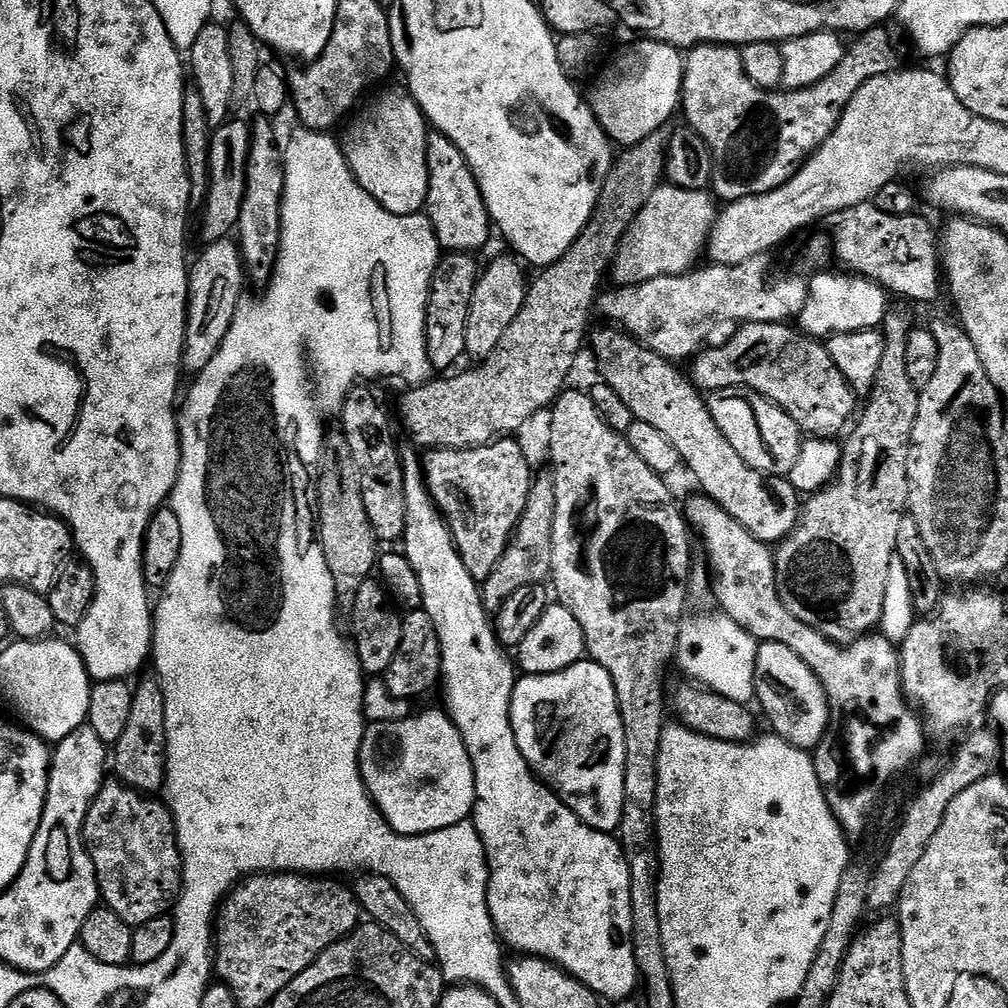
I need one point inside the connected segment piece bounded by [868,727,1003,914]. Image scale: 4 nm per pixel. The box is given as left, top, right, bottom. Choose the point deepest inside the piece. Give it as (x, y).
(979, 756)

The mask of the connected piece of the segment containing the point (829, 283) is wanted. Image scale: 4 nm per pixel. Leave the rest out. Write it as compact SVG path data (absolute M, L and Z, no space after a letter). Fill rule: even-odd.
M840 270L824 271L817 271L809 279L806 306L802 306L798 317L799 331L813 338L827 338L843 332L861 332L867 328L879 329L883 325L884 317L890 311L890 305L888 305L889 297L880 285L875 284L873 280L867 280L865 276L845 274Z

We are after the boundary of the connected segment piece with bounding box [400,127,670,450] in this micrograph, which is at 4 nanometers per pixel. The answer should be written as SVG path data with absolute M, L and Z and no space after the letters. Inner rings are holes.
M667 127L658 129L654 134L642 138L642 142L625 147L624 152L615 157L612 169L602 186L602 194L596 203L590 222L578 234L578 238L562 254L558 262L548 265L539 273L537 280L528 285L522 310L518 318L510 322L502 342L483 360L479 366L472 366L469 372L457 371L443 378L433 378L427 384L412 386L400 400L400 420L404 423L404 432L417 444L417 449L435 450L437 448L481 448L493 440L511 437L523 424L528 424L540 411L551 409L556 397L565 391L568 375L576 364L576 355L580 347L585 347L589 335L588 319L598 304L598 293L601 291L604 276L609 275L612 260L616 257L618 246L630 230L634 218L650 202L650 194L658 190L666 176L668 167L668 141L670 132Z

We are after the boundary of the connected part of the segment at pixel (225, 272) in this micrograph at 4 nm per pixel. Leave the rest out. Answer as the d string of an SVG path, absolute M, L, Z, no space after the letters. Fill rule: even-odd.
M235 239L219 240L207 245L188 274L188 325L184 339L184 368L199 374L210 366L214 354L222 346L226 334L236 317L236 309L242 303L240 291L246 285L244 259L240 257L240 246Z

